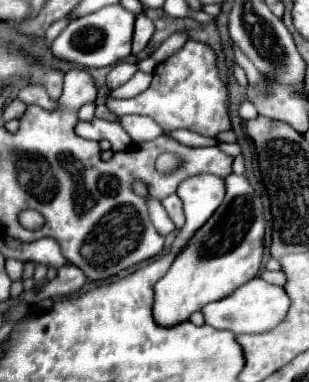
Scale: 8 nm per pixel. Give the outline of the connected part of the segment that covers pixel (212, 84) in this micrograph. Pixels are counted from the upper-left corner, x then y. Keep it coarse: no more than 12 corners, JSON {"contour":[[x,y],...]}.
{"contour":[[187,40],[145,92],[109,96],[117,116],[163,132],[233,130],[211,46]]}

